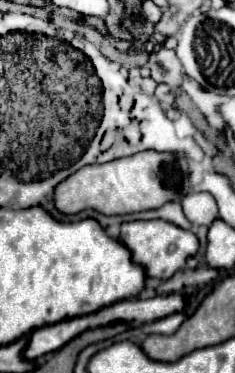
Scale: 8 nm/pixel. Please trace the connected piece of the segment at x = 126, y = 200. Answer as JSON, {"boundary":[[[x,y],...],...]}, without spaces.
{"boundary":[[[144,150],[134,156],[112,160],[108,164],[84,166],[56,186],[56,208],[64,214],[76,214],[80,210],[96,210],[110,214],[132,214],[142,210],[160,208],[166,202],[180,202],[190,192],[188,160],[184,154]]]}

